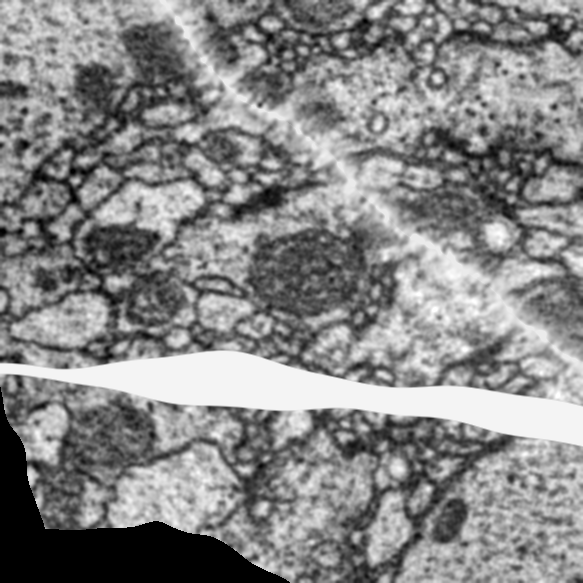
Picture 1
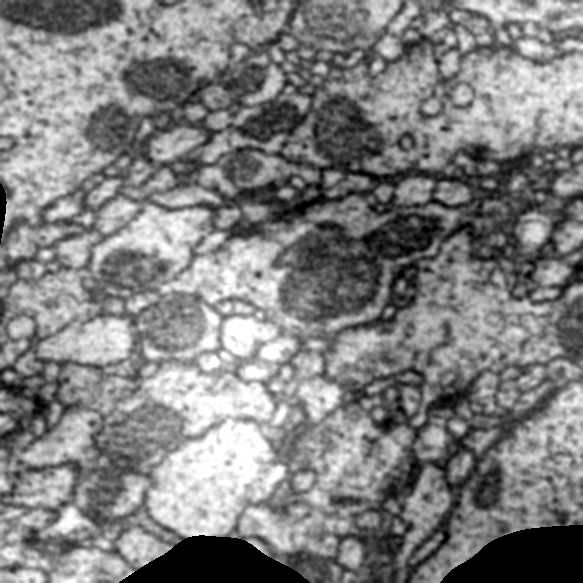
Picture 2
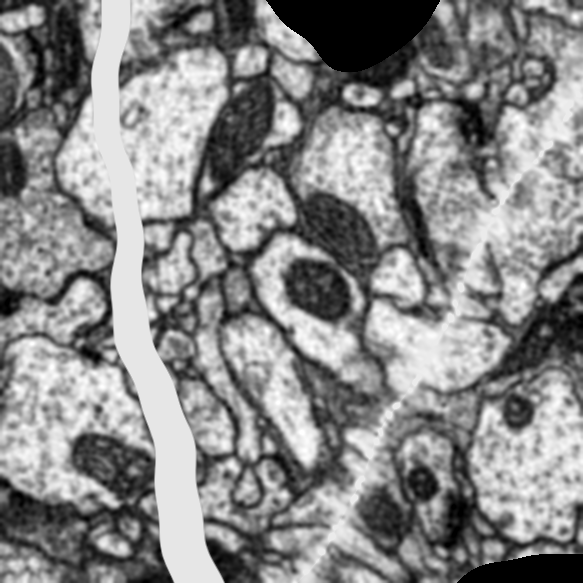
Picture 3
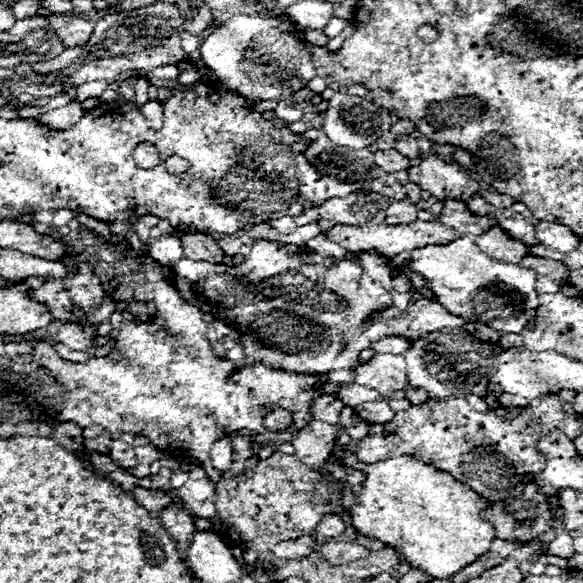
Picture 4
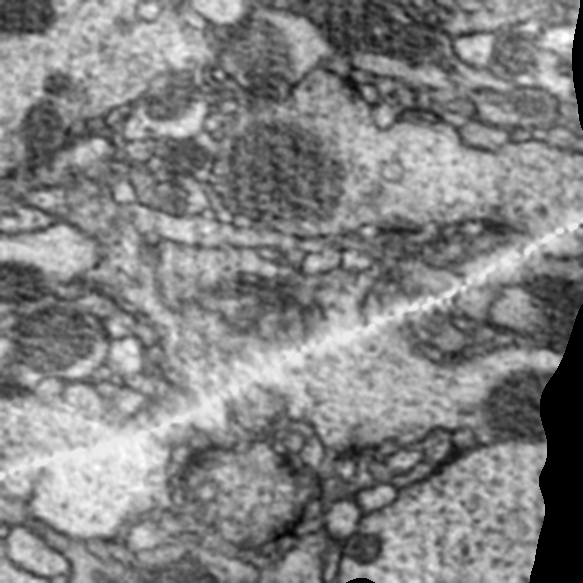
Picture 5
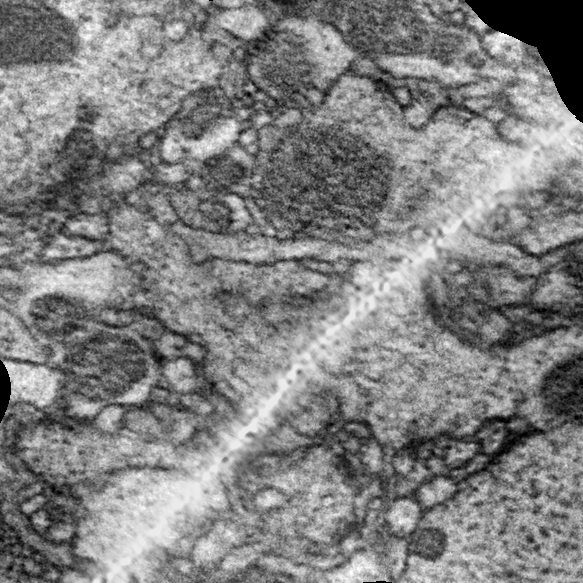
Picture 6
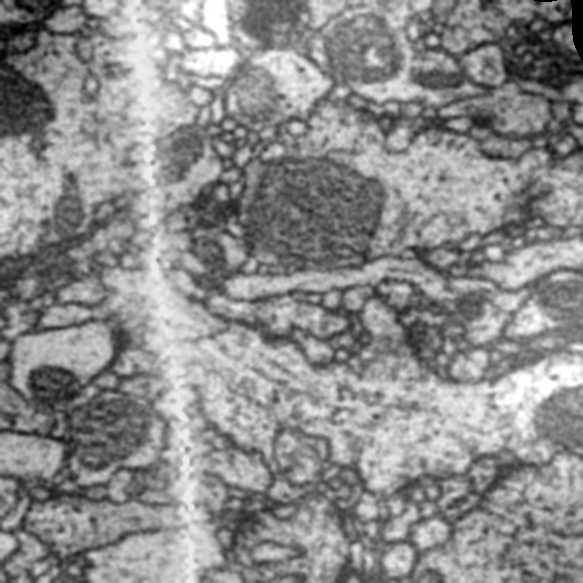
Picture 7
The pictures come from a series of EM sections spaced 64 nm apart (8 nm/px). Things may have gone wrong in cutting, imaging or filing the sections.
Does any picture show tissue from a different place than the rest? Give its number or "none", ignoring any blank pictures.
3

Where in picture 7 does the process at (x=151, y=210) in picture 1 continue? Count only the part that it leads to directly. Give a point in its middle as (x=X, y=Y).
(x=48, y=366)

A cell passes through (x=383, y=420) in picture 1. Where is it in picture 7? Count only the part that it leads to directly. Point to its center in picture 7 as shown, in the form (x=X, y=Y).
(x=368, y=508)

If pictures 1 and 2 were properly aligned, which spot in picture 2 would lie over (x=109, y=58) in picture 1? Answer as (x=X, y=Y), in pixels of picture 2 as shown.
(x=119, y=100)

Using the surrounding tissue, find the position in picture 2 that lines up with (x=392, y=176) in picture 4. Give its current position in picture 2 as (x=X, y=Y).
(x=217, y=137)

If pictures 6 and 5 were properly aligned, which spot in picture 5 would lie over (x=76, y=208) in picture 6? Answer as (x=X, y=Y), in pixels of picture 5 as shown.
(x=35, y=178)

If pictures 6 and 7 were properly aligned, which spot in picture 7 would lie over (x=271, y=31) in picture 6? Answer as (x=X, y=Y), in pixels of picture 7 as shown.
(x=249, y=67)

